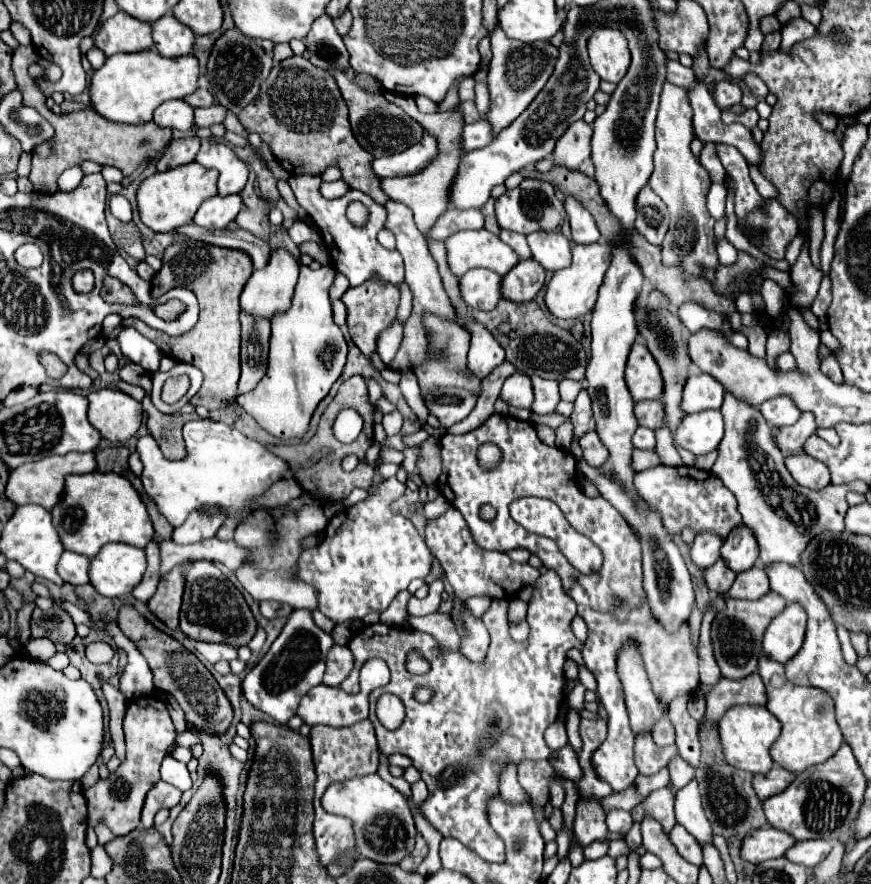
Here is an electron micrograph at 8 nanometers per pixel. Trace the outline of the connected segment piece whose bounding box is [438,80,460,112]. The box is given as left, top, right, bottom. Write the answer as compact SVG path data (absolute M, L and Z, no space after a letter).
M456 80L456 84L452 84L452 88L450 88L448 94L444 96L444 100L438 104L438 112L446 112L446 110L450 110L450 108L456 108L456 104L460 102L460 100L458 100L458 82L460 82L460 80Z

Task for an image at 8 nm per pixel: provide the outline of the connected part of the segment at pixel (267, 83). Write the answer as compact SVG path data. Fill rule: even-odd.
M290 56L274 64L268 78L260 84L256 102L248 104L238 114L238 120L246 132L260 134L288 174L322 174L328 166L338 166L350 188L368 194L378 204L388 200L388 196L380 192L378 176L372 176L372 168L368 168L368 164L372 164L372 156L360 148L350 130L346 104L336 80L330 72L316 68L308 58ZM310 102L314 102L314 108L304 112L306 106L312 106ZM332 128L336 128L336 138L330 136Z

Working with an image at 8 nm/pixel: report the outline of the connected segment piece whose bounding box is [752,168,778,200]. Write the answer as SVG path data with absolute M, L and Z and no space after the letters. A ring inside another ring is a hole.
M752 168L752 180L754 180L758 192L760 192L766 200L776 200L776 198L778 198L778 190L762 176L762 172L756 172L756 168Z

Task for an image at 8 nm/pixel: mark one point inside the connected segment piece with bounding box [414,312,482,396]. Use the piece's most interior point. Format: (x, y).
(446, 365)

